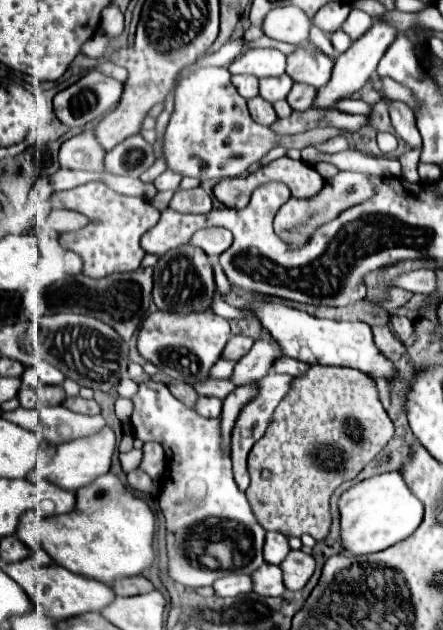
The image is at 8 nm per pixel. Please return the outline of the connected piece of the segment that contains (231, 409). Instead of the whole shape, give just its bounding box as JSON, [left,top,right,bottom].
[220,383,256,445]

